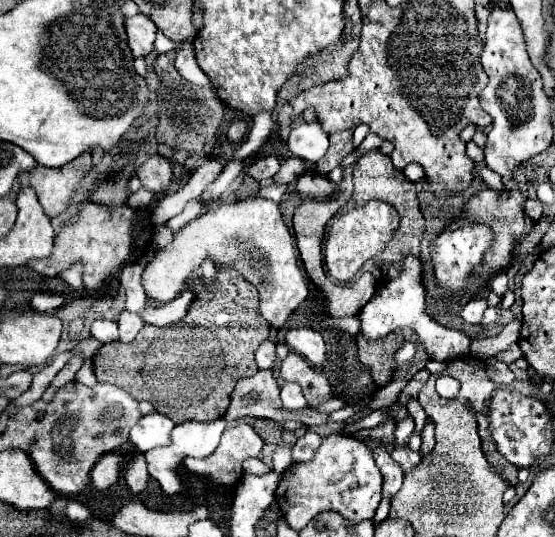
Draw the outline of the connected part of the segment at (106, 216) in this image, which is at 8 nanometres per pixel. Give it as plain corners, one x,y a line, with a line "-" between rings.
83,203
79,215
75,215
63,231
55,239
55,249
51,257
31,261
29,267
37,273
43,273
47,277
55,277
71,263
83,263
83,285
87,289
101,289
103,283
117,275
119,267
125,263
125,259
131,253
131,241
133,241
133,225
135,225
135,209
129,205
121,207
109,207
109,205
97,205
97,203

